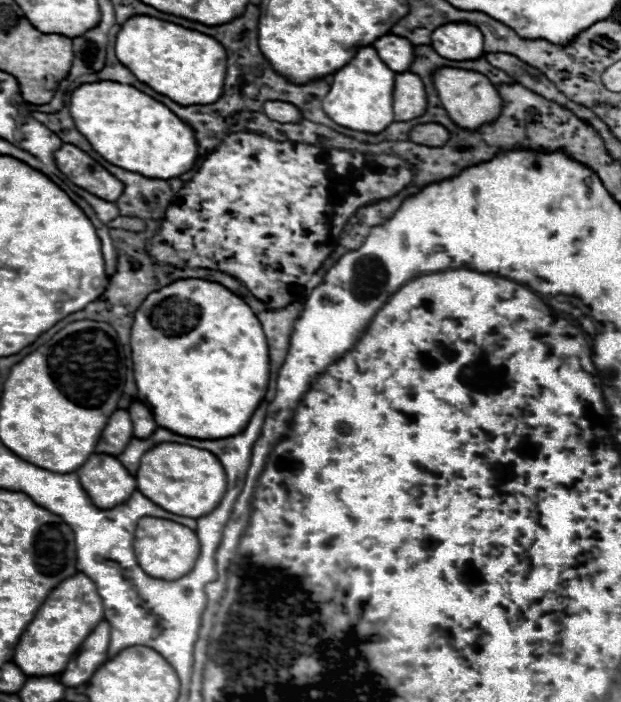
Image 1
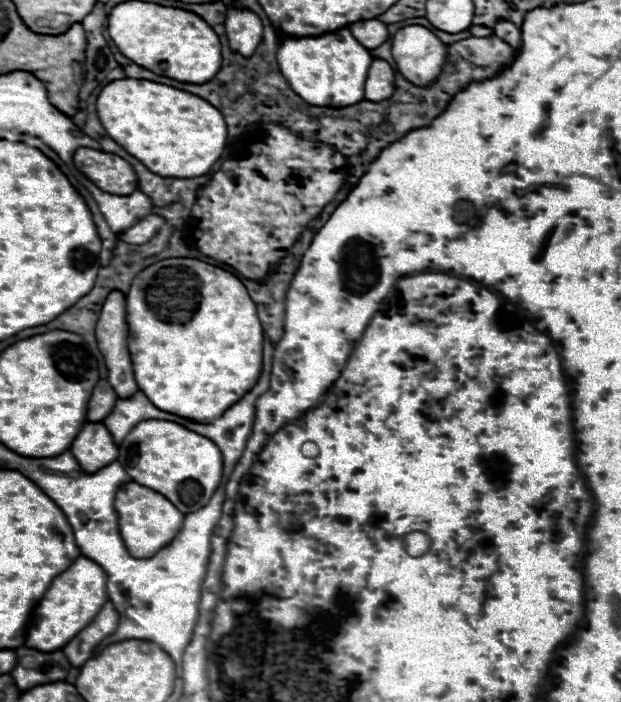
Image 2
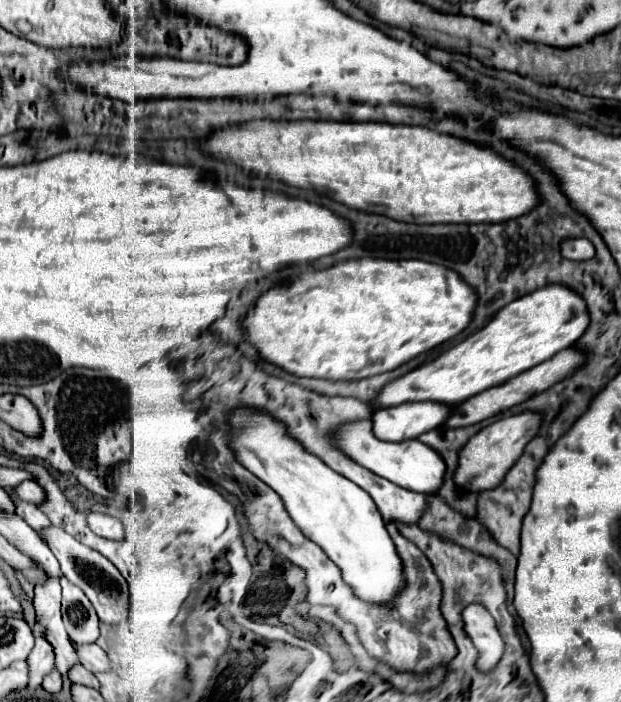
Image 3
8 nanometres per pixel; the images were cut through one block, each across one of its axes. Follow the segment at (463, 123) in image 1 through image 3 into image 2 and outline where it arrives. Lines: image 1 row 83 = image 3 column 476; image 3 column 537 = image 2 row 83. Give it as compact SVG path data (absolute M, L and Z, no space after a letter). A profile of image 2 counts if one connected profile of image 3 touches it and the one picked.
M406 26L392 38L392 56L398 72L408 78L408 82L430 86L440 76L448 50L428 28Z

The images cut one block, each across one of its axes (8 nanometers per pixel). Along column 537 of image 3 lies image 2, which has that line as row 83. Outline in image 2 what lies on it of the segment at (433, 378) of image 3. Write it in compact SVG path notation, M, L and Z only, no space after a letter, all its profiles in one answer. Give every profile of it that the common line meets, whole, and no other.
M342 28L318 38L284 38L276 60L280 72L304 102L312 102L312 106L352 106L364 100L364 84L374 58L348 28Z

